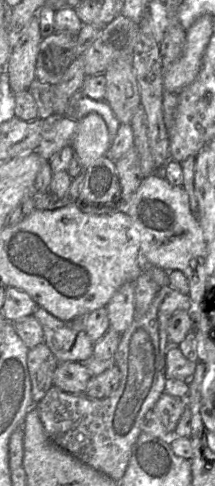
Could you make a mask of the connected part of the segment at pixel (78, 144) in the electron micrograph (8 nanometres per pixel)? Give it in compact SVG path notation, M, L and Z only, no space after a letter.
M93 112L78 121L72 147L83 169L106 155L110 145L108 128L101 115Z

